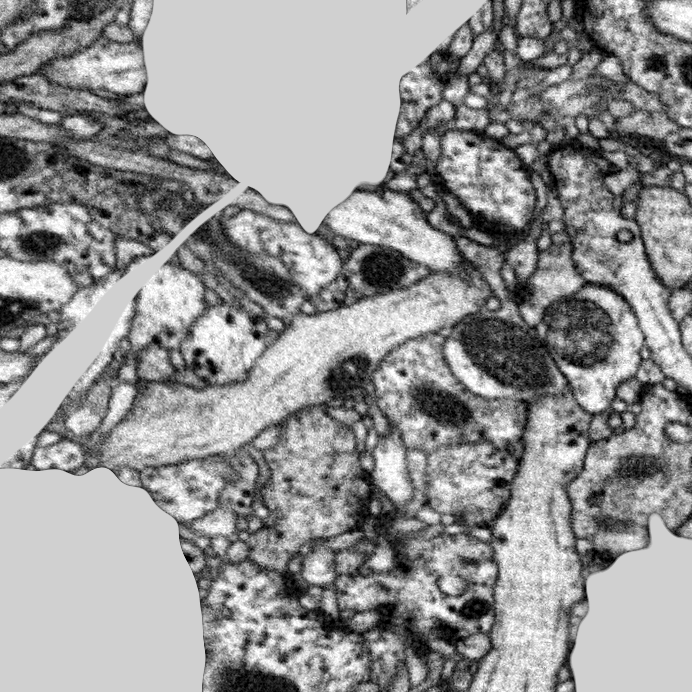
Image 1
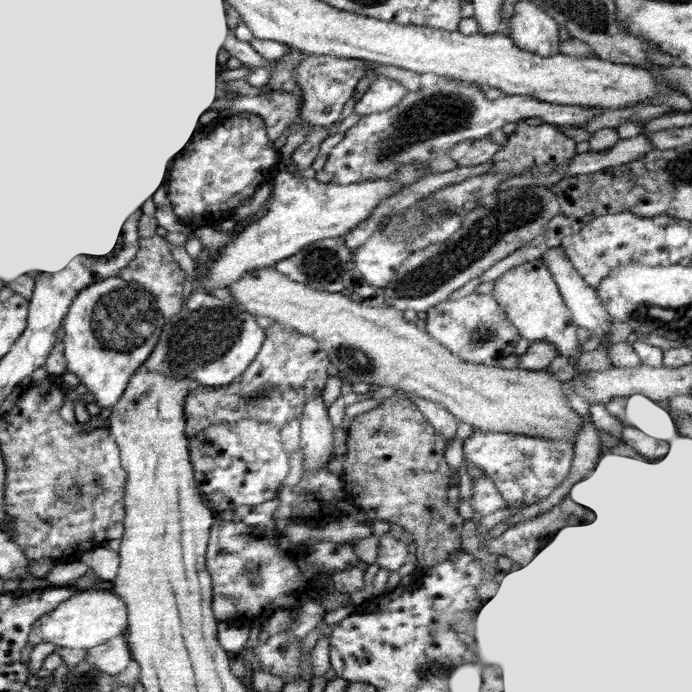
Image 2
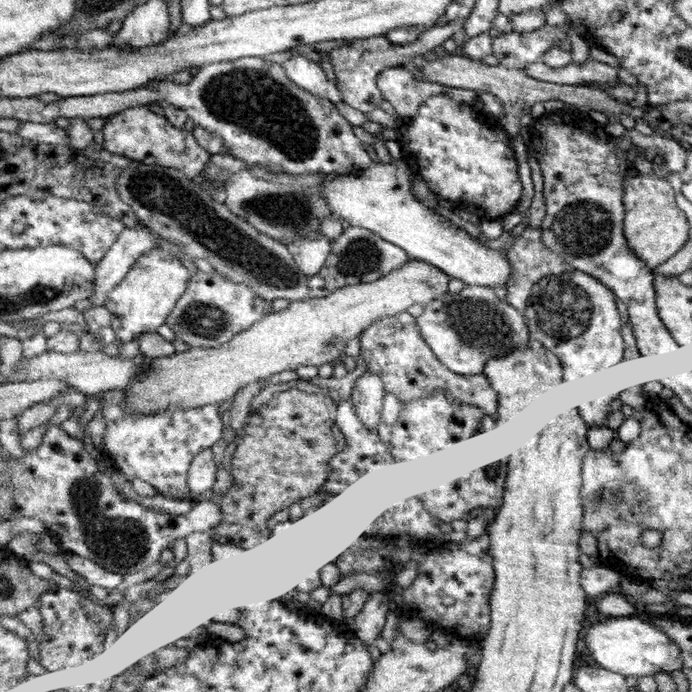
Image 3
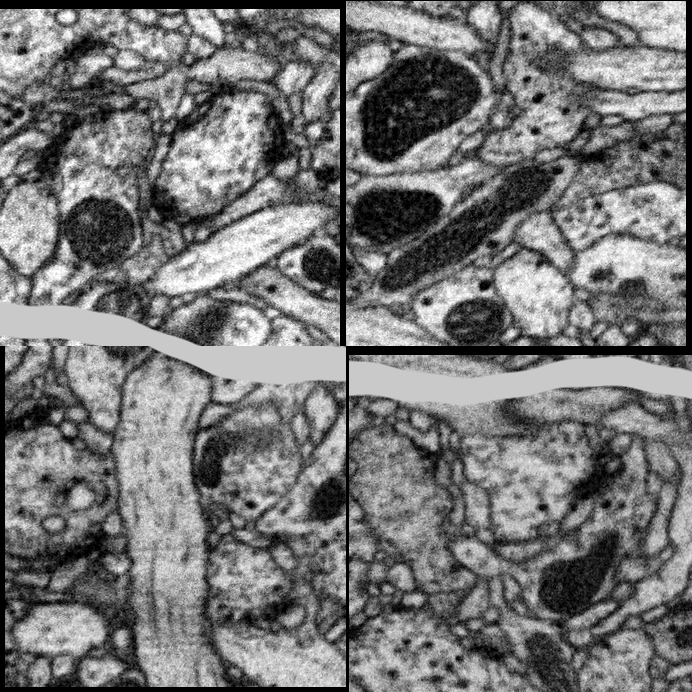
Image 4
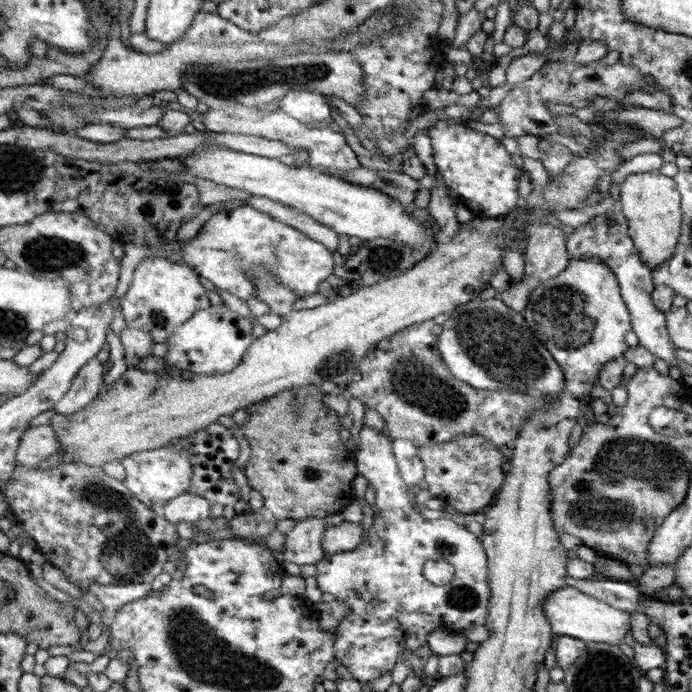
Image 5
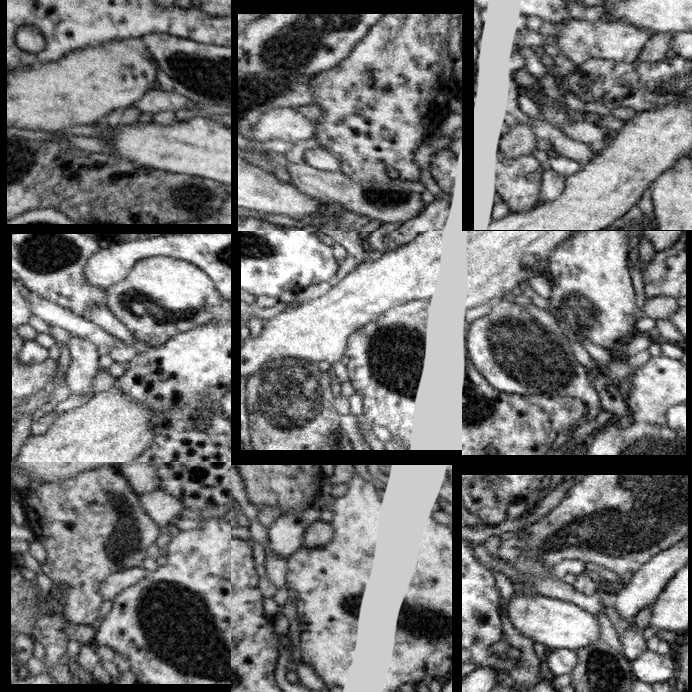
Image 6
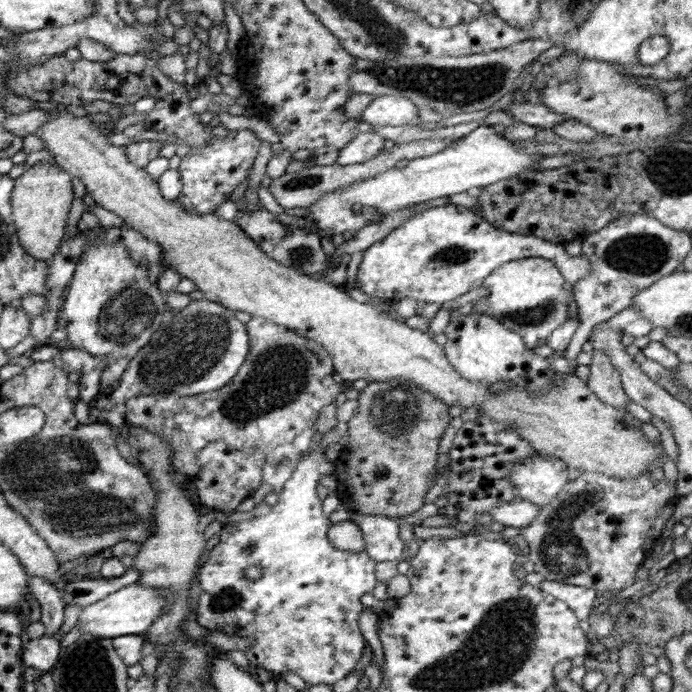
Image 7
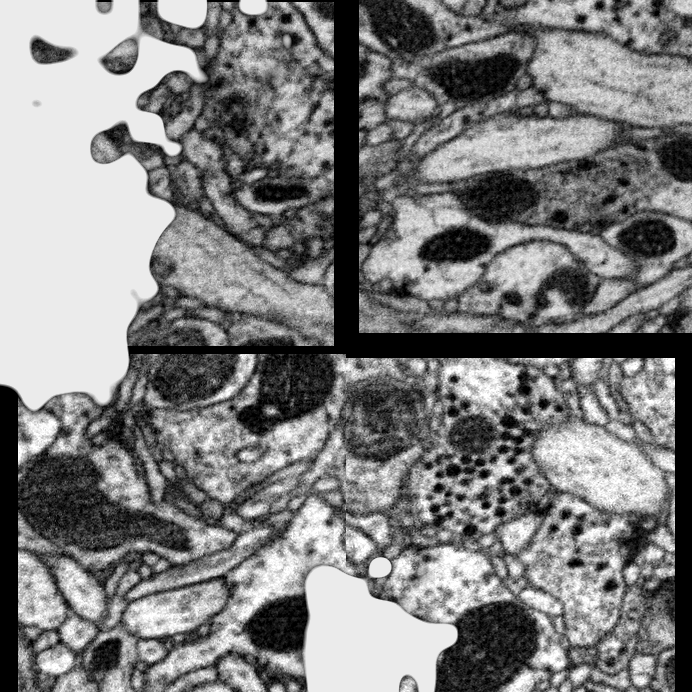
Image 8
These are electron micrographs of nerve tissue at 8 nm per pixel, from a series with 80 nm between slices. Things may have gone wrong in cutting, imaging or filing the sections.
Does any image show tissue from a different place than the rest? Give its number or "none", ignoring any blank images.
none

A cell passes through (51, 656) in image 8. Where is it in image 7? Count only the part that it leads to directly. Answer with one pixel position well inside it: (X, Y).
(43, 654)

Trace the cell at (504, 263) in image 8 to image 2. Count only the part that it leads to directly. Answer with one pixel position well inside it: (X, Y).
(528, 293)

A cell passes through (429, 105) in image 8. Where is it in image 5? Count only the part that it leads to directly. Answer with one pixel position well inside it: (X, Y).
(306, 107)

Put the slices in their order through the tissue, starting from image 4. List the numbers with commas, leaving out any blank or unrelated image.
4, 3, 2, 1, 5, 7, 6, 8

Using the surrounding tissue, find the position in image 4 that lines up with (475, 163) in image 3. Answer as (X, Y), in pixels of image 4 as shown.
(206, 163)

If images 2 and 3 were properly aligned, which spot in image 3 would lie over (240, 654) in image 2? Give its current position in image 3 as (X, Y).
(460, 671)

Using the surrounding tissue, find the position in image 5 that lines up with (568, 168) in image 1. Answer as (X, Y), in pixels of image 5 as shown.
(557, 157)

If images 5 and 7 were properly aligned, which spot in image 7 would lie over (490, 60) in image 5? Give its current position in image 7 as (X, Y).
(201, 60)

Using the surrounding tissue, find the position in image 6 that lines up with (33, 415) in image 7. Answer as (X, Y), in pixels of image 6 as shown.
(676, 413)

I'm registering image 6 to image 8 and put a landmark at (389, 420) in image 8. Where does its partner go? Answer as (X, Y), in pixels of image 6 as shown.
(278, 394)

